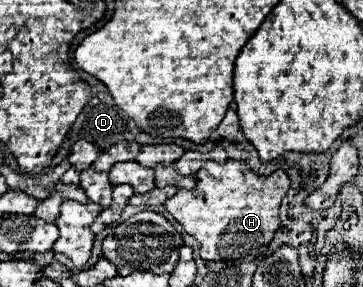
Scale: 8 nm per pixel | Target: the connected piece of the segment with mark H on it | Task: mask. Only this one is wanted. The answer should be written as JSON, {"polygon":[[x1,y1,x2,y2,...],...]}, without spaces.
{"polygon":[[206,161,196,175,196,187,192,191,180,189,166,201,166,209,188,235,200,241,200,257,204,261,238,261,258,247,270,245,280,227,278,209,288,189,290,179,282,169,270,177,260,177,244,161]]}

